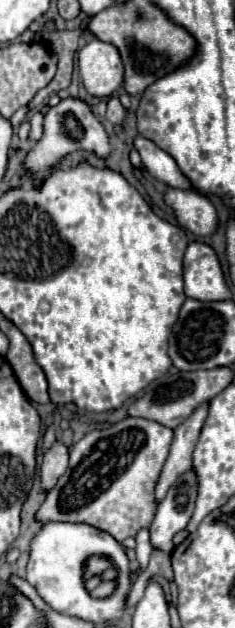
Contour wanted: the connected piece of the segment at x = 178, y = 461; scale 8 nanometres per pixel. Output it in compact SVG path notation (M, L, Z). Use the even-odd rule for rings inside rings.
M207 404L197 408L197 412L193 412L193 416L189 416L181 426L175 428L175 438L171 444L169 458L167 458L167 462L161 470L161 476L157 480L157 486L155 486L155 502L157 504L165 498L171 484L181 474L191 470L191 454L197 444L197 436L201 432L201 424L205 422L205 412L207 412Z

